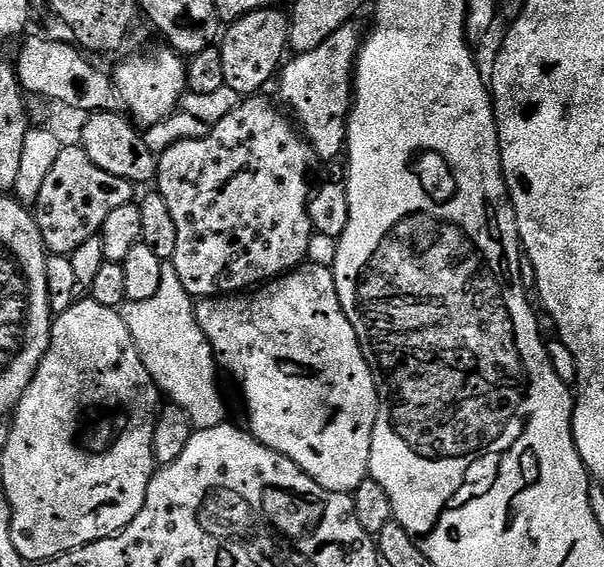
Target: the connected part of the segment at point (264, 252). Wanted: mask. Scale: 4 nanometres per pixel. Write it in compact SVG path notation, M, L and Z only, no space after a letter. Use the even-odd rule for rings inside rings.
M251 96L240 101L219 122L214 123L205 137L201 139L185 139L173 144L157 158L157 192L169 204L169 213L173 215L173 224L177 224L177 248L173 265L185 292L192 299L218 298L228 294L238 294L250 291L260 284L266 284L273 278L304 265L312 236L311 217L307 211L309 189L307 190L307 173L311 170L311 161L316 161L317 155L311 149L310 142L297 129L296 123L286 113L282 114L269 99L264 96Z

